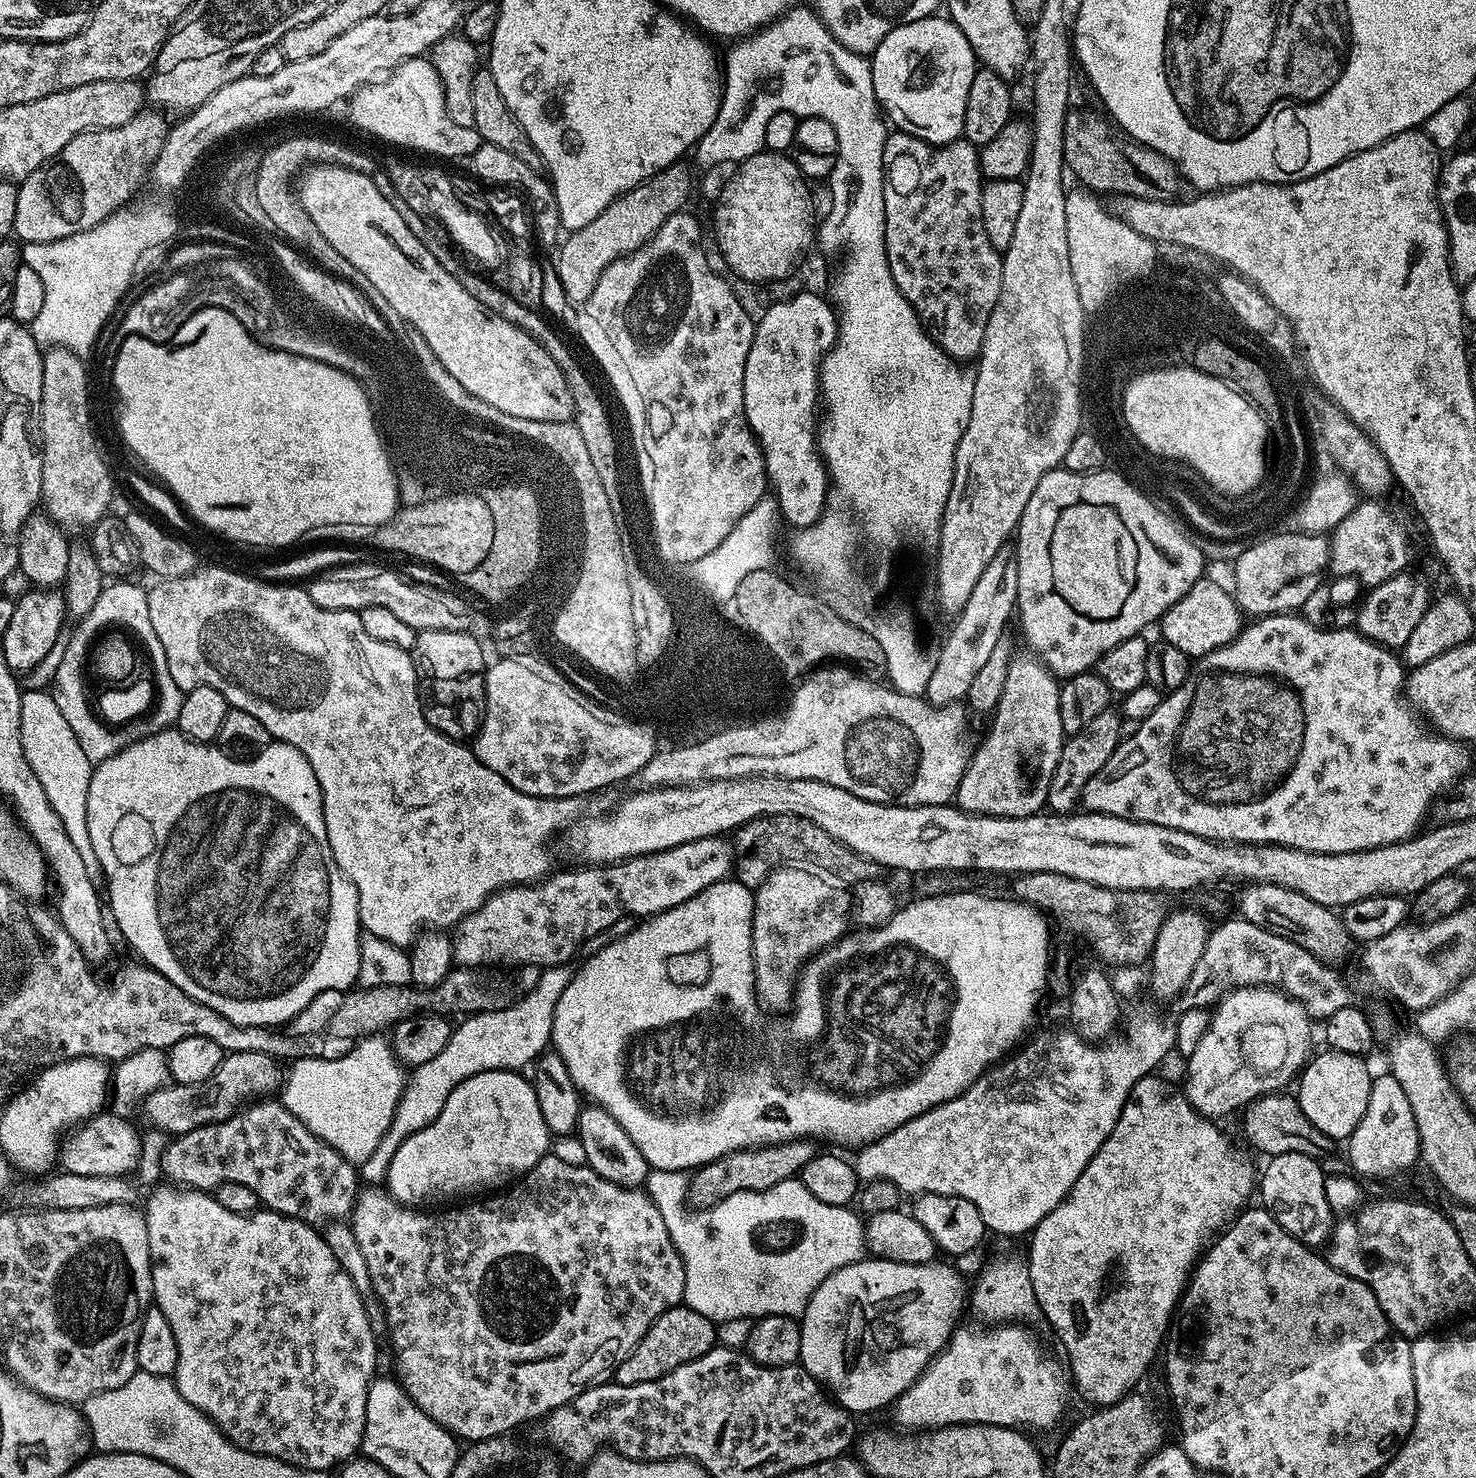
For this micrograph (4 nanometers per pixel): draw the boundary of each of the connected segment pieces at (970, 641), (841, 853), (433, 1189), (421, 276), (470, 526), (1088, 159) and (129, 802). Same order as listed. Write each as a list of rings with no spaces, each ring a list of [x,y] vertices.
[[[1001,550],[982,570],[982,578],[974,585],[966,606],[961,608],[953,622],[948,637],[944,640],[944,649],[937,651],[937,665],[933,667],[925,697],[934,708],[946,708],[963,701],[970,690],[970,681],[982,670],[982,665],[990,659],[994,646],[1006,635],[1004,628],[1008,619],[1013,619],[1017,611],[1016,595],[1018,594],[1018,574],[1013,553]]]
[[[759,816],[739,829],[738,836],[741,840],[734,844],[737,852],[734,876],[753,890],[760,888],[771,872],[789,866],[819,870],[844,886],[877,879],[882,872],[879,864],[865,860],[842,842],[830,838],[822,826],[814,826],[814,822],[801,816]]]
[[[483,1072],[466,1078],[446,1098],[442,1114],[417,1134],[411,1135],[395,1151],[387,1170],[385,1187],[392,1199],[404,1207],[432,1206],[439,1200],[456,1202],[459,1196],[472,1198],[504,1190],[525,1176],[543,1156],[549,1155],[550,1133],[542,1109],[538,1107],[536,1092],[527,1075],[515,1072]]]
[[[317,163],[303,173],[304,181],[298,186],[298,199],[311,221],[318,226],[323,237],[339,254],[350,260],[355,269],[370,278],[371,284],[387,299],[404,321],[407,327],[430,344],[434,354],[450,374],[483,402],[488,402],[495,409],[505,414],[514,414],[514,418],[531,420],[572,420],[572,391],[554,358],[534,339],[518,326],[506,322],[506,318],[495,316],[464,289],[464,284],[454,274],[450,274],[430,254],[426,245],[416,237],[402,222],[402,214],[378,190],[375,179],[363,170],[352,166],[330,163]]]
[[[445,500],[427,504],[410,512],[396,511],[385,524],[375,529],[376,544],[388,552],[401,552],[413,561],[429,565],[443,573],[450,570],[472,572],[477,562],[489,559],[488,547],[494,527],[488,521],[487,508],[477,500]]]
[[[1069,111],[1064,123],[1064,162],[1067,171],[1071,175],[1073,172],[1084,183],[1081,185],[1087,191],[1097,194],[1113,192],[1116,198],[1137,196],[1151,200],[1172,200],[1179,197],[1176,195],[1180,192],[1182,177],[1174,161],[1167,160],[1160,152],[1149,151],[1144,154],[1148,156],[1141,158],[1140,165],[1136,165],[1116,141],[1117,133],[1114,128],[1112,133],[1111,127],[1113,125],[1107,115]]]
[[[175,727],[166,728],[154,732],[150,736],[141,736],[140,739],[133,740],[131,744],[127,744],[118,754],[106,758],[101,764],[93,767],[92,777],[90,778],[90,790],[86,794],[86,826],[90,829],[90,846],[94,846],[94,854],[98,854],[98,862],[104,871],[106,889],[108,888],[106,900],[107,903],[108,900],[112,903],[112,912],[110,908],[111,919],[112,916],[116,919],[116,924],[120,927],[121,934],[128,939],[129,946],[140,955],[137,957],[147,964],[149,968],[153,968],[170,982],[174,982],[174,986],[178,986],[178,990],[182,990],[190,998],[210,1006],[210,1010],[218,1010],[218,1014],[230,1018],[230,1022],[234,1022],[243,1028],[269,1028],[272,1030],[277,1026],[287,1025],[303,1008],[307,1008],[308,1003],[318,994],[322,994],[326,990],[342,992],[351,989],[359,981],[362,929],[360,927],[360,911],[358,910],[358,894],[356,893],[356,887],[350,882],[350,878],[346,874],[342,874],[338,862],[334,862],[334,854],[330,850],[330,838],[326,838],[326,822],[324,821],[324,811],[322,810],[322,790],[318,786],[318,778],[314,778],[314,770],[310,770],[310,762],[306,762],[303,754],[294,746],[279,742],[263,745],[257,751],[260,753],[253,760],[235,760],[234,757],[227,756],[223,751],[227,752],[223,747],[213,746],[211,743],[198,744],[196,741],[183,736]]]

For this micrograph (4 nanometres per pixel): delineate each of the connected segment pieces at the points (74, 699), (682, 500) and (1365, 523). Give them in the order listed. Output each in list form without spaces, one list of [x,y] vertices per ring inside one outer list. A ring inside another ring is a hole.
[[[108,582],[105,583],[102,594],[98,594],[98,602],[94,602],[94,610],[86,614],[83,620],[75,625],[72,636],[67,637],[68,645],[66,654],[62,654],[62,662],[58,665],[56,677],[52,679],[50,691],[54,702],[58,702],[58,710],[62,713],[62,718],[66,718],[66,723],[70,725],[70,730],[74,730],[74,738],[82,738],[84,726],[88,730],[88,720],[92,720],[93,712],[82,712],[80,706],[90,703],[88,696],[89,685],[86,683],[83,674],[83,660],[85,656],[85,643],[92,637],[92,633],[100,628],[101,624],[108,624],[108,620],[124,620],[124,624],[132,624],[144,640],[148,640],[148,648],[152,648],[152,659],[155,656],[166,656],[166,650],[162,650],[162,642],[158,642],[158,634],[154,634],[154,626],[150,626],[150,606],[148,605],[147,591],[132,582]],[[82,724],[82,730],[80,730]]]
[[[681,210],[665,222],[658,234],[654,234],[654,238],[650,238],[636,252],[624,257],[623,260],[616,260],[610,266],[606,266],[606,270],[602,274],[602,278],[598,278],[598,286],[594,286],[594,294],[590,294],[589,300],[592,301],[592,316],[596,316],[596,320],[600,320],[600,324],[604,324],[604,328],[608,328],[608,332],[612,332],[612,340],[616,340],[616,348],[620,348],[620,356],[624,356],[624,364],[628,364],[628,368],[632,368],[632,380],[636,380],[636,384],[640,384],[640,392],[644,392],[644,400],[648,400],[648,420],[652,420],[652,440],[648,440],[648,452],[652,452],[652,464],[656,464],[656,488],[652,488],[653,512],[656,512],[656,531],[660,540],[661,551],[664,552],[669,560],[687,560],[689,565],[697,564],[702,558],[706,558],[706,554],[710,554],[710,550],[718,550],[718,546],[722,546],[722,538],[726,538],[726,534],[730,534],[730,530],[734,530],[734,526],[738,526],[738,522],[753,508],[758,501],[765,499],[766,493],[769,491],[768,471],[764,468],[764,455],[760,449],[760,444],[756,441],[756,436],[752,432],[752,427],[748,424],[746,418],[746,410],[744,409],[744,375],[746,374],[746,354],[750,354],[750,346],[754,342],[754,334],[756,326],[750,320],[749,315],[742,310],[742,305],[735,297],[733,285],[727,279],[719,277],[709,269],[705,255],[699,248],[700,232],[702,227],[695,220],[693,213],[688,210]]]
[[[1368,498],[1368,501],[1357,503],[1356,508],[1337,528],[1330,533],[1330,568],[1340,576],[1357,576],[1367,586],[1375,586],[1386,582],[1392,576],[1405,571],[1408,565],[1408,532],[1400,525],[1400,520],[1384,504],[1379,504],[1379,499]]]

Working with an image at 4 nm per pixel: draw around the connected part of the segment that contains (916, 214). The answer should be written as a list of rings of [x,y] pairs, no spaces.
[[[899,130],[889,131],[884,143],[884,233],[886,234],[886,258],[890,262],[890,274],[902,290],[906,302],[914,309],[920,318],[920,324],[928,333],[928,337],[937,344],[946,355],[957,362],[964,360],[975,361],[980,354],[980,347],[986,334],[986,322],[990,322],[990,314],[998,302],[998,294],[1002,294],[1002,270],[1004,261],[1001,249],[994,247],[990,238],[986,236],[986,226],[982,226],[982,173],[980,171],[980,153],[977,145],[971,144],[963,138],[950,142],[949,144],[934,145],[924,140],[914,138],[910,134]]]

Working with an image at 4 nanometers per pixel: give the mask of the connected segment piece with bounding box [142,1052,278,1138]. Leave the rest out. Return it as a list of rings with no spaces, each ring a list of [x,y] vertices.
[[[229,1052],[225,1055],[224,1061],[218,1066],[218,1070],[214,1070],[214,1074],[210,1074],[210,1078],[206,1078],[206,1082],[190,1082],[189,1084],[177,1084],[175,1082],[169,1082],[164,1085],[164,1087],[159,1088],[158,1090],[154,1090],[142,1101],[142,1109],[144,1108],[144,1116],[149,1120],[150,1123],[153,1124],[154,1127],[157,1128],[160,1132],[169,1132],[169,1137],[175,1138],[177,1136],[181,1136],[182,1134],[186,1134],[190,1130],[194,1130],[195,1128],[201,1128],[202,1126],[206,1126],[207,1124],[216,1124],[219,1120],[228,1120],[229,1117],[235,1116],[238,1109],[241,1107],[242,1099],[246,1096],[252,1096],[248,1098],[256,1098],[256,1097],[265,1097],[267,1094],[272,1094],[278,1088],[278,1080],[276,1084],[276,1064],[277,1061],[273,1059],[271,1056],[267,1056],[266,1054],[262,1054],[261,1052]]]

